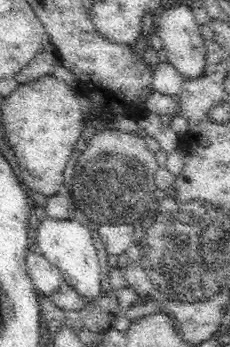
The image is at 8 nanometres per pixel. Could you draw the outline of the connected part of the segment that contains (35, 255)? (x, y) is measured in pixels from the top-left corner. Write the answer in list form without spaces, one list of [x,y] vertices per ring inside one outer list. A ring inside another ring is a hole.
[[[32,247],[27,252],[26,262],[31,281],[40,296],[48,296],[60,288],[63,281],[60,269],[54,266],[37,249]]]

